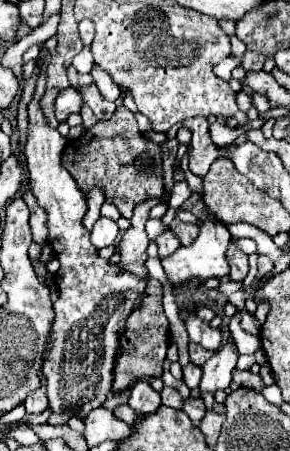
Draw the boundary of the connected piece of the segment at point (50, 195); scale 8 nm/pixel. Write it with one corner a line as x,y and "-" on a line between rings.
40,44
40,58
36,62
40,74
36,80
36,90
26,106
28,112
28,140
24,144
24,156
28,166
28,188
38,200
38,204
48,214
50,246
54,256
60,260
60,270
54,276
58,286
58,300
54,302
54,326
52,326
52,346
44,362
42,374
46,378
48,400
54,412
76,412
84,418
90,410
100,406
110,394
112,386
112,360
118,350
118,334
124,330
128,314
140,304
140,294
144,290
144,280
128,274
98,258
94,244
90,242
90,232
82,226
82,216
86,212
86,196
78,190
74,178
60,164
60,154
66,146
66,138
52,128
42,114
40,98
46,90
46,68
50,64
50,50

